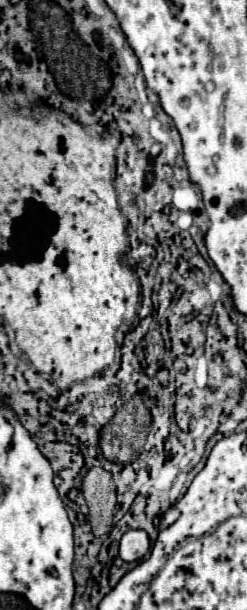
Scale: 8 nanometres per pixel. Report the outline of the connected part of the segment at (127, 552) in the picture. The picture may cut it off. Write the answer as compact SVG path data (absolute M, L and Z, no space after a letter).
M130 529L120 539L120 557L124 561L138 561L150 551L148 533L142 529Z

